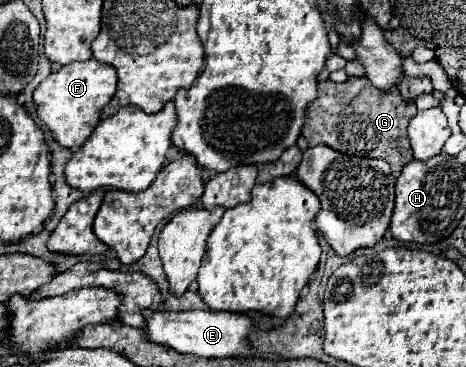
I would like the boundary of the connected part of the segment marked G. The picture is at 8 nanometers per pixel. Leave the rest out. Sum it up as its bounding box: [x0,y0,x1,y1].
[302,78,416,174]

